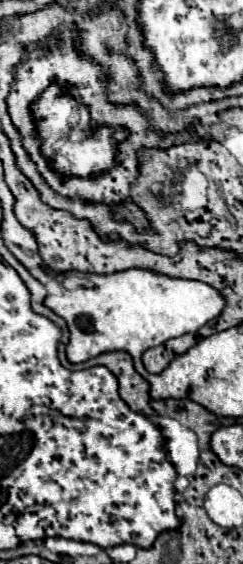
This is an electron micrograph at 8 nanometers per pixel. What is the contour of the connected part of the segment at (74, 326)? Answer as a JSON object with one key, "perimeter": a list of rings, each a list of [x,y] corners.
{"perimeter":[[[143,268],[87,276],[93,286],[61,290],[59,294],[49,294],[45,298],[45,306],[49,306],[55,314],[67,320],[67,326],[71,330],[67,358],[73,364],[121,348],[125,352],[131,352],[135,370],[145,380],[149,380],[149,372],[139,360],[145,350],[149,350],[151,346],[159,346],[169,338],[183,336],[187,332],[197,332],[209,320],[217,318],[225,308],[223,294],[207,282],[199,280],[163,276]]]}

